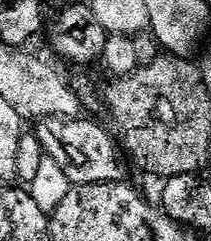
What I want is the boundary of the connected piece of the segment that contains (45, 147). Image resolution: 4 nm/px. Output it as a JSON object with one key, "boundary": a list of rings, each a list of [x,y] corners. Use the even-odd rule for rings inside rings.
{"boundary":[[[86,116],[77,118],[44,118],[37,123],[36,133],[40,144],[42,145],[42,153],[45,157],[56,160],[56,164],[60,164],[64,176],[68,176],[68,180],[75,186],[87,186],[88,184],[96,184],[97,182],[120,182],[123,181],[122,175],[122,158],[118,155],[120,146],[114,143],[114,138],[101,126],[98,122],[89,122]]]}

